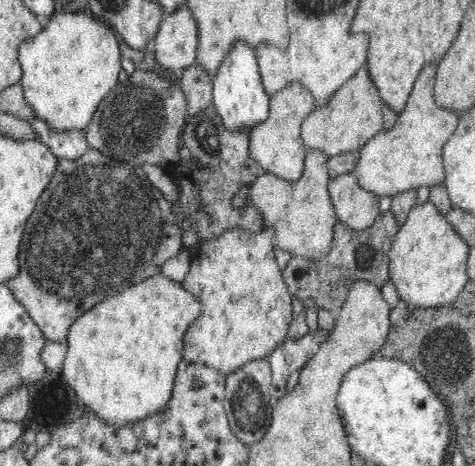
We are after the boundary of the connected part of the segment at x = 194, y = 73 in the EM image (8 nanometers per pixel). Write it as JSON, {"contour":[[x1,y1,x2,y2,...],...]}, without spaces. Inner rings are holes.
{"contour":[[195,61,182,73,179,80,180,88,187,99,188,115,205,112,213,105,213,80,203,66]]}

